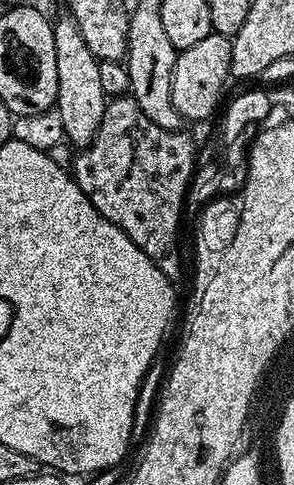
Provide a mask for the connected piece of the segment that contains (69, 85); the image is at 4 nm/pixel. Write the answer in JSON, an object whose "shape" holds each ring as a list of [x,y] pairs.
{"shape":[[[57,19],[53,29],[58,83],[55,110],[61,119],[64,138],[77,145],[76,147],[84,147],[96,136],[107,104],[107,96],[101,88],[101,63],[85,44],[84,37],[73,19]]]}

